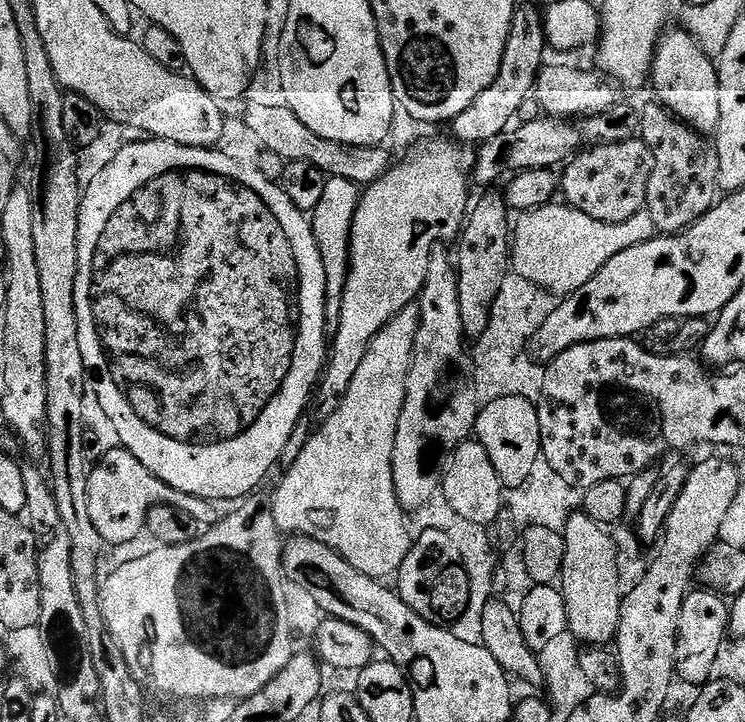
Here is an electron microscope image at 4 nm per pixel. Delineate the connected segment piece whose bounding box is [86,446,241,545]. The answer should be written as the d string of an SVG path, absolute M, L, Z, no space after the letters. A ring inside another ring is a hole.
M122 446L110 447L100 460L91 465L86 486L90 506L90 522L94 522L94 530L105 545L128 544L139 532L145 531L148 515L154 506L174 506L178 510L186 510L190 518L198 518L202 526L211 526L222 522L234 510L238 510L238 500L203 500L194 494L182 494L182 490L174 490L166 482L162 482L134 454L130 454Z

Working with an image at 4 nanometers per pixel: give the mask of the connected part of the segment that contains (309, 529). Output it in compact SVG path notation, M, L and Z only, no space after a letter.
M409 306L373 338L368 345L366 358L362 358L362 366L358 366L358 374L354 374L354 382L350 382L350 390L346 390L338 410L334 410L330 419L323 421L313 431L294 466L283 473L284 481L276 496L271 497L274 522L280 527L281 533L312 536L346 558L354 570L362 570L362 574L378 581L395 577L414 543L413 533L408 533L405 509L401 508L400 499L396 496L392 451L406 398L408 371L412 365L412 351L419 325L419 307Z

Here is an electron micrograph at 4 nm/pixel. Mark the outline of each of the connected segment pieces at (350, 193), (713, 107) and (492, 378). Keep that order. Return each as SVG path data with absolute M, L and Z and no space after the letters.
M329 178L326 190L318 206L310 213L312 233L318 242L318 254L322 254L322 270L326 270L326 327L329 333L336 333L342 310L344 287L348 281L350 263L350 241L354 214L360 205L362 192L357 184L346 178Z
M686 30L661 35L656 44L656 57L652 60L650 88L656 91L655 99L665 106L677 119L701 134L715 133L720 125L722 109L718 103L720 79L713 57L700 48L700 43Z
M510 272L503 279L492 307L491 326L486 333L486 346L475 359L475 389L481 406L499 398L524 397L537 401L544 393L545 367L527 356L528 341L556 310L561 297L538 289L528 279Z

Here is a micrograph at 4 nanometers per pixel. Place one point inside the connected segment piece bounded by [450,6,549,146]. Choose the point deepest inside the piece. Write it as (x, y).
(494, 111)

